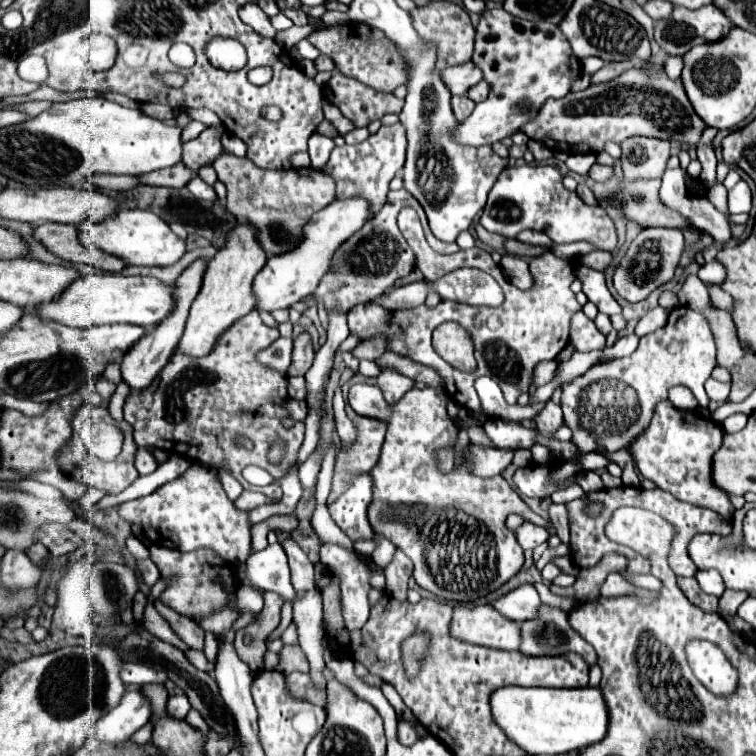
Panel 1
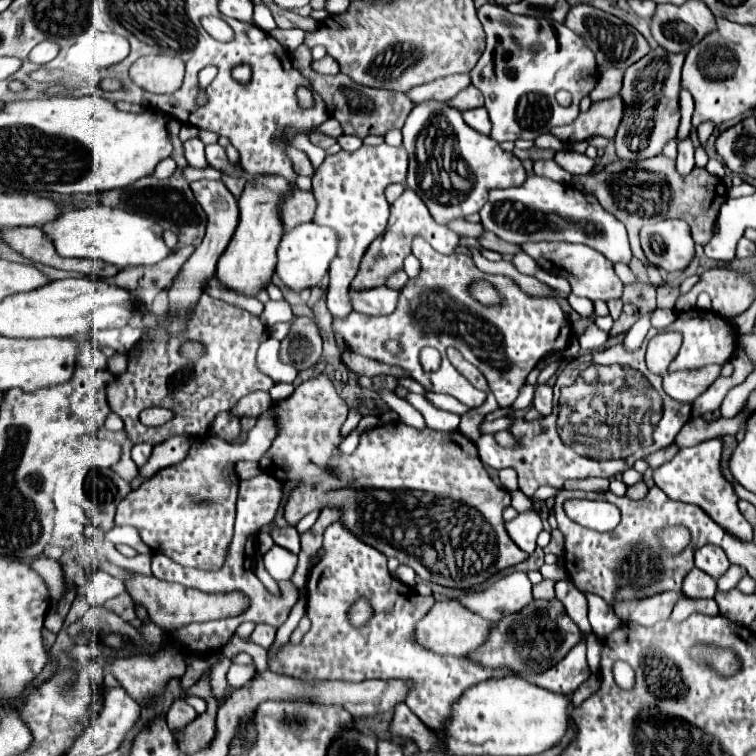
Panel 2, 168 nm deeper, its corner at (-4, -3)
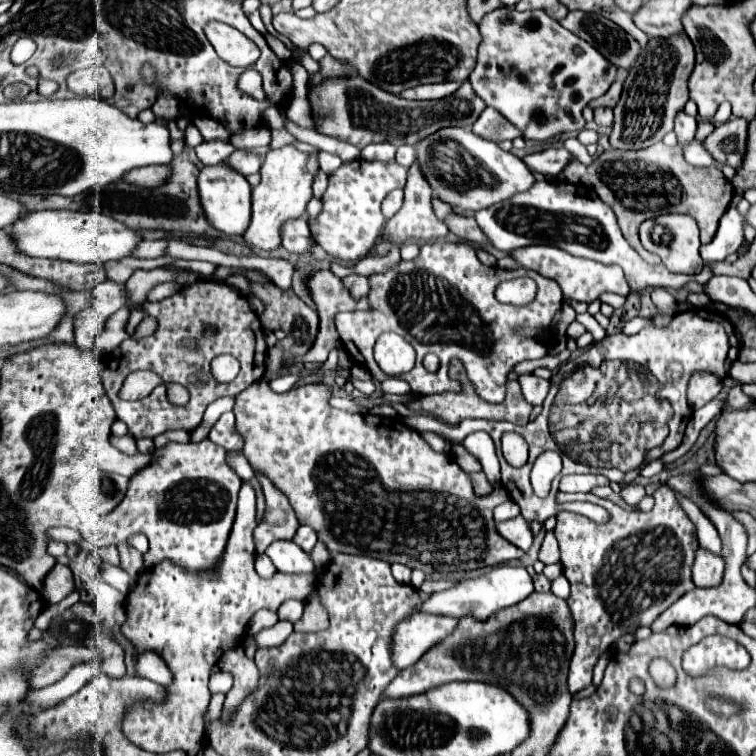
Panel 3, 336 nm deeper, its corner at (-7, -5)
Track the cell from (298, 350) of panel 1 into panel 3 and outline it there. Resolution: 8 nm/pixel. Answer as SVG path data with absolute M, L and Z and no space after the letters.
M250 281L250 297L256 297L264 303L264 311L260 313L260 321L266 329L284 329L286 339L278 341L276 347L268 349L266 353L266 369L276 371L282 367L284 361L292 361L296 355L306 355L306 351L314 343L314 335L318 333L318 315L314 309L310 309L296 293L294 289L280 289L272 281L268 283L254 283Z

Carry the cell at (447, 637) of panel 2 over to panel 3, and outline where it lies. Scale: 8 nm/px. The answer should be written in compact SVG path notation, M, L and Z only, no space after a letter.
M412 613L404 617L392 635L390 657L396 669L406 669L414 665L422 653L428 651L434 643L442 641L454 629L454 617L442 615L426 615L426 613Z

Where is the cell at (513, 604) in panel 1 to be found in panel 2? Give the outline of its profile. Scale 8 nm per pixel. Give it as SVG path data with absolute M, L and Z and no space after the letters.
M519 571L499 579L485 591L481 591L477 586L456 592L458 595L455 599L459 603L467 605L471 611L479 613L481 617L487 617L493 623L501 621L511 613L519 613L533 601L531 581L525 573Z

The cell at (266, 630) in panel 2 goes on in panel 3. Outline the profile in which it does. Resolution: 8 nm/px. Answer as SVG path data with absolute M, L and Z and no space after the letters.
M278 621L268 629L262 629L258 635L254 635L258 647L276 647L286 641L286 637L292 633L290 621Z

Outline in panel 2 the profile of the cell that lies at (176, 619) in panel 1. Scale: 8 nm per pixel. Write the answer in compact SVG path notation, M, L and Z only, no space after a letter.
M133 575L133 579L127 583L127 591L137 603L141 603L149 611L151 621L167 633L193 622L237 616L249 606L249 599L239 591L233 591L229 595L221 595L221 593L213 595L213 593L187 589L183 585L175 585L175 583L167 583L167 581L159 581L155 577L143 577L143 575Z

